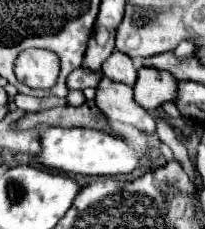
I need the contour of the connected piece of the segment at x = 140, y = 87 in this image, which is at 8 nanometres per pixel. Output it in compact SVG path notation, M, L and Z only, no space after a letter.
M141 67L133 89L135 89L135 101L149 111L161 107L167 101L175 103L179 79L163 69Z

